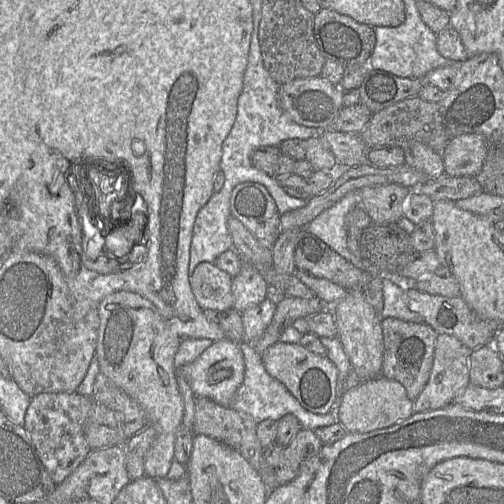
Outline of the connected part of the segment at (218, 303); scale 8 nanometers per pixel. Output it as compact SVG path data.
M201 262L189 276L189 283L201 309L223 311L233 306L232 279L214 263Z

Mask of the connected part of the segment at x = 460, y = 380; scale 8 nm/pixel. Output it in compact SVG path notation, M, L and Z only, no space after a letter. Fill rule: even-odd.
M438 334L436 337L433 363L429 378L423 390L413 401L413 410L416 413L441 409L452 404L469 383L469 356L468 349L456 337L448 334Z

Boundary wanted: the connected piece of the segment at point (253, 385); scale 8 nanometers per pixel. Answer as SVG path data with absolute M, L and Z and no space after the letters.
M242 341L239 342L239 346L244 358L244 377L229 405L230 408L250 415L257 424L265 419L279 420L286 414L294 415L301 423L302 428L309 430L338 422L337 416L334 417L330 412L315 414L303 408L280 381L268 374L263 364L262 355L257 353L251 344Z

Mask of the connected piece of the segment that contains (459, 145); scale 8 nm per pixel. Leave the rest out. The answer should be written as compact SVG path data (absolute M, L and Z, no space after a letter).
M481 134L453 137L442 152L444 172L452 177L475 177L481 171L487 153L488 143Z

